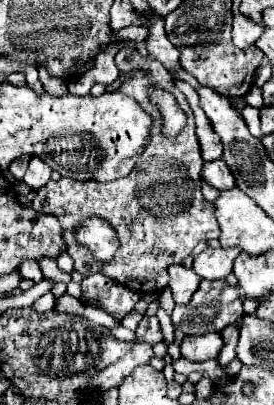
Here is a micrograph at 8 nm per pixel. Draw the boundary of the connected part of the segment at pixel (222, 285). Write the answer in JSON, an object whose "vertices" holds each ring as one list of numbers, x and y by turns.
{"vertices":[[202,280,190,304,174,308,172,322,174,328,182,330,184,334,206,334,206,332,222,332,228,324,234,324,242,316,244,310,242,310,240,294,234,286,230,286,226,280]]}

